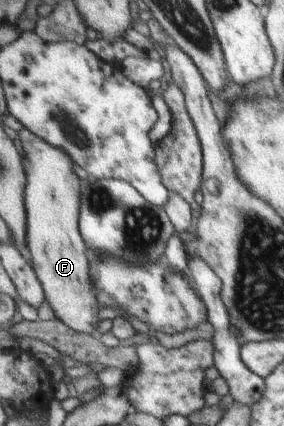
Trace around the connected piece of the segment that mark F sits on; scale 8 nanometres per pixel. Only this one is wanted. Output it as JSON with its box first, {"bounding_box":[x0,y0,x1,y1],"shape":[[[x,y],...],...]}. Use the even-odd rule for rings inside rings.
{"bounding_box":[17,126,101,334],"shape":[[[23,126],[17,131],[18,138],[22,143],[23,150],[27,152],[27,159],[31,169],[27,174],[26,184],[26,207],[28,210],[27,242],[26,245],[32,256],[32,265],[36,270],[39,280],[44,286],[46,300],[53,309],[54,315],[61,323],[81,334],[95,334],[99,330],[99,314],[101,308],[95,281],[93,268],[90,266],[87,256],[87,244],[81,238],[80,216],[81,216],[81,186],[83,182],[73,174],[74,160],[59,147],[51,146],[46,140],[38,137],[34,132]]]}

